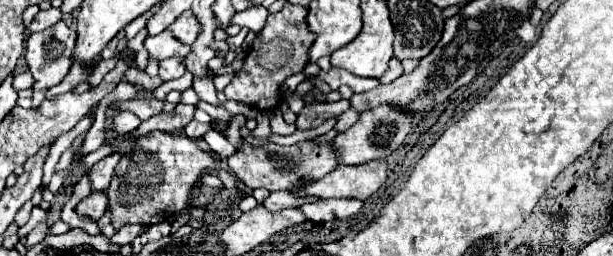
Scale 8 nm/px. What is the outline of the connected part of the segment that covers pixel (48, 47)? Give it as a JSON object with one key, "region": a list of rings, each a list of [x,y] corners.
{"region":[[[59,21],[59,33],[57,27],[51,29],[51,39],[47,41],[47,33],[43,33],[43,41],[27,41],[25,59],[33,73],[33,107],[37,109],[39,103],[45,99],[47,89],[61,83],[61,79],[67,75],[71,63],[69,55],[73,51],[75,43],[75,31],[65,25],[65,21]]]}

